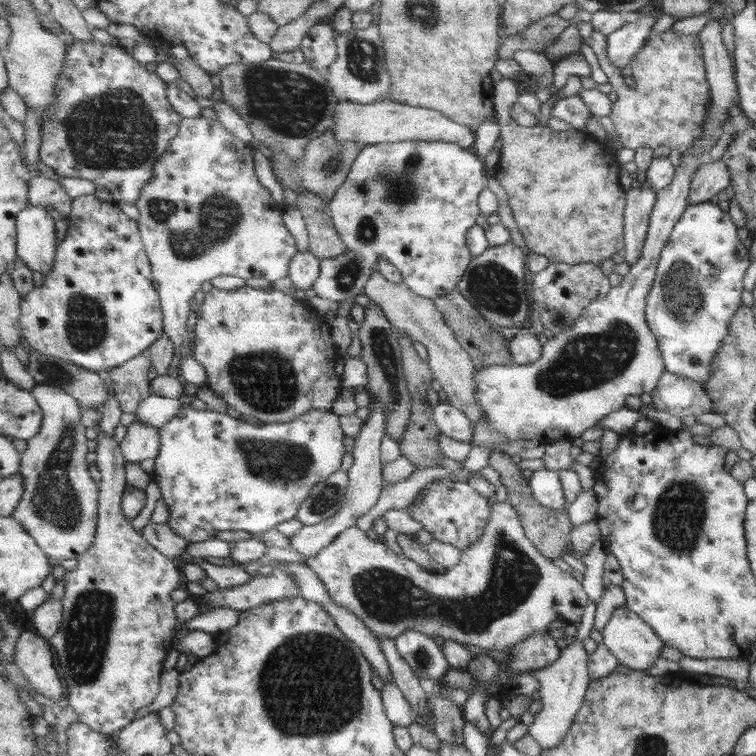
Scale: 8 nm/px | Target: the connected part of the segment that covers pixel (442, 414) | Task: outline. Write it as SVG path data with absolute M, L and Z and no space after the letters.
M448 402L438 403L434 408L434 419L441 432L455 440L469 443L472 440L472 423L465 413Z

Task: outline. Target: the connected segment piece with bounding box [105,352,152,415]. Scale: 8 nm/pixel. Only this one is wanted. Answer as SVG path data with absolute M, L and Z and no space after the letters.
M143 352L105 374L114 382L116 397L123 412L135 415L141 402L151 395L151 367L151 359Z

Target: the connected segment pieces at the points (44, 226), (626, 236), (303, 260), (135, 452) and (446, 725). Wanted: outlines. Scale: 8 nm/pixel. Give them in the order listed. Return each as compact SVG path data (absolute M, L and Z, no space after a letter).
M32 206L21 211L17 221L17 254L39 278L49 275L56 264L57 230L49 208Z
M634 183L624 193L624 211L622 214L622 239L624 261L632 265L642 251L648 218L655 204L655 191Z
M297 251L289 268L289 279L296 288L306 291L314 288L321 273L322 260L311 251Z
M135 421L127 427L127 435L120 442L124 457L129 462L143 462L159 456L161 448L160 428Z
M443 695L428 699L428 706L434 718L434 733L440 740L463 745L466 723L463 708Z

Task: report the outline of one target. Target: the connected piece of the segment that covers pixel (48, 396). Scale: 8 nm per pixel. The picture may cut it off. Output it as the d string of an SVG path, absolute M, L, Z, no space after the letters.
M38 383L30 391L41 405L44 422L39 434L27 441L26 450L22 453L20 474L23 476L25 493L12 516L19 524L23 524L49 558L57 562L78 559L93 547L100 508L100 486L93 480L87 463L87 454L91 450L88 445L87 427L83 426L81 421L82 406L71 393L58 386Z

